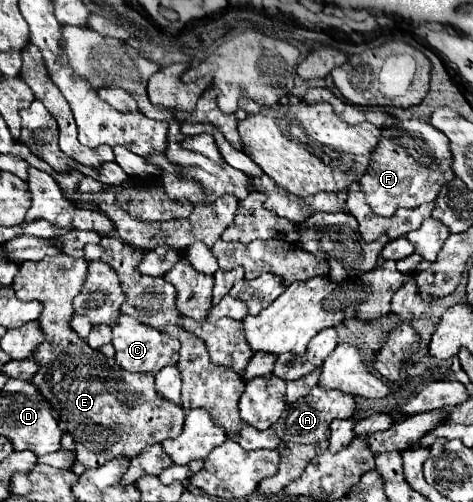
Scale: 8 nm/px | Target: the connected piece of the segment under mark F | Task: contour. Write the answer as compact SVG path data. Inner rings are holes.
M395 119L389 127L381 129L381 139L371 153L367 173L359 185L365 193L367 205L375 215L391 217L397 209L413 209L423 203L431 203L441 187L455 177L451 171L451 149L447 137L427 121L399 121Z

